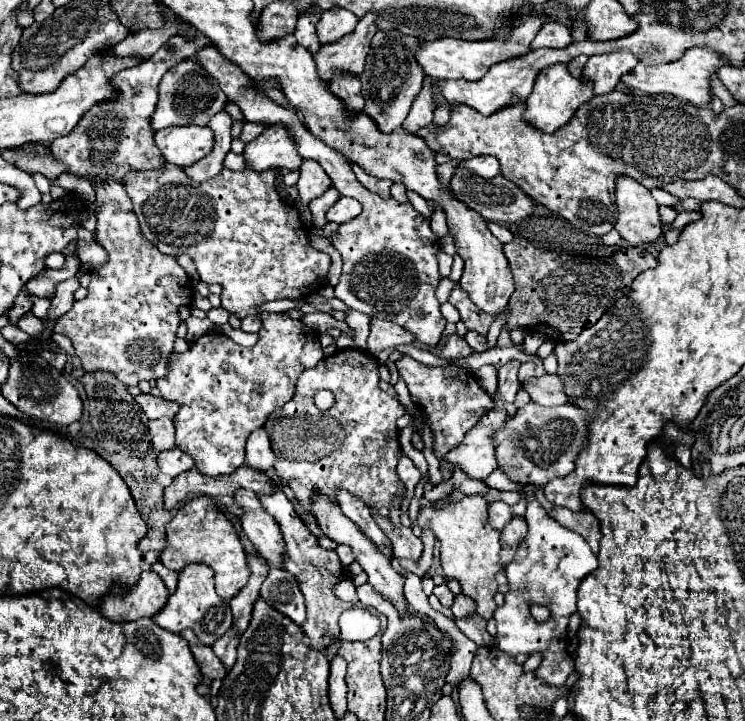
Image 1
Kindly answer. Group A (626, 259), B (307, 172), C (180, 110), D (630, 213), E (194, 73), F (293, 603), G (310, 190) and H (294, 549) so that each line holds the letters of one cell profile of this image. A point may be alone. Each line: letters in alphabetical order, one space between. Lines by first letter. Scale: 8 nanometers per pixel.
A
B G
C E
D
F
H

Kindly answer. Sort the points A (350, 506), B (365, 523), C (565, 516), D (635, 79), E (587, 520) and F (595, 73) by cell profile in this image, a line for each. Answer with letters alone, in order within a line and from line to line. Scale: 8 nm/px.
A B
C E
D
F

